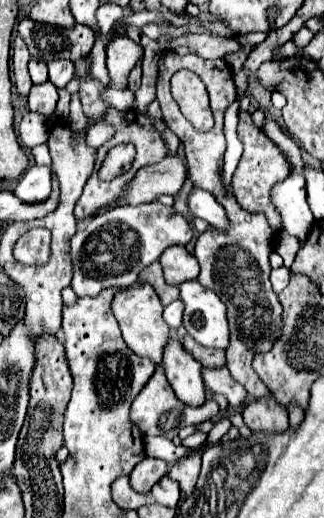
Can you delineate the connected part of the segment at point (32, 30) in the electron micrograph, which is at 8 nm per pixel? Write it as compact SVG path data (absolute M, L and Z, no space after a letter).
M25 17L19 21L17 31L19 37L23 37L31 57L41 59L43 63L53 59L79 61L89 55L95 41L95 31L79 23L71 29L65 29L35 23Z

